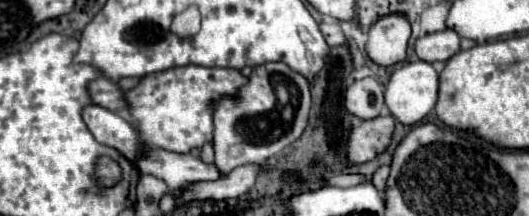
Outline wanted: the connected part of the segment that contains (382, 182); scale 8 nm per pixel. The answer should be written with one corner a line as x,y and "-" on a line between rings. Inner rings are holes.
380,166
374,176
372,176
372,184
384,194
384,188
386,188
386,178
388,178
388,172
390,172
390,166

